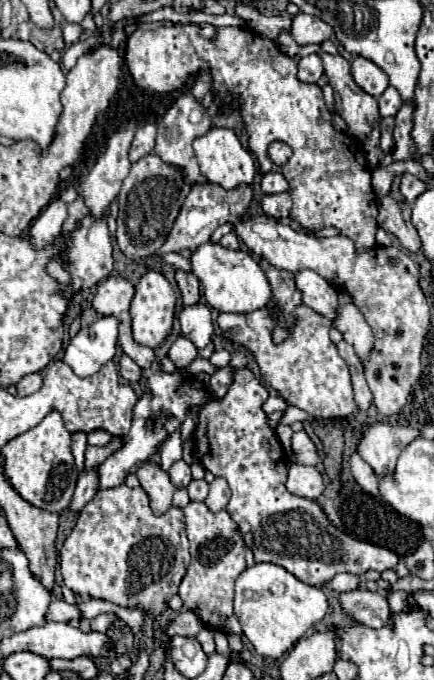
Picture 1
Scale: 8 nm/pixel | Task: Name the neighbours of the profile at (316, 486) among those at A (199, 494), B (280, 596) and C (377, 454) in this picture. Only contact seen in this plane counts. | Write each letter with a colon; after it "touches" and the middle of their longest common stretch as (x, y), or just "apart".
A: apart
B: apart
C: apart

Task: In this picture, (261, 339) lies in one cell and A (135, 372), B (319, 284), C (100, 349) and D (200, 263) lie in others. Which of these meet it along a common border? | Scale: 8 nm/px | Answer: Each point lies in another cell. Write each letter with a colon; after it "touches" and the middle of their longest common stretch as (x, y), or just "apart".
A: apart
B: touches (307, 305)
C: apart
D: touches (267, 280)

